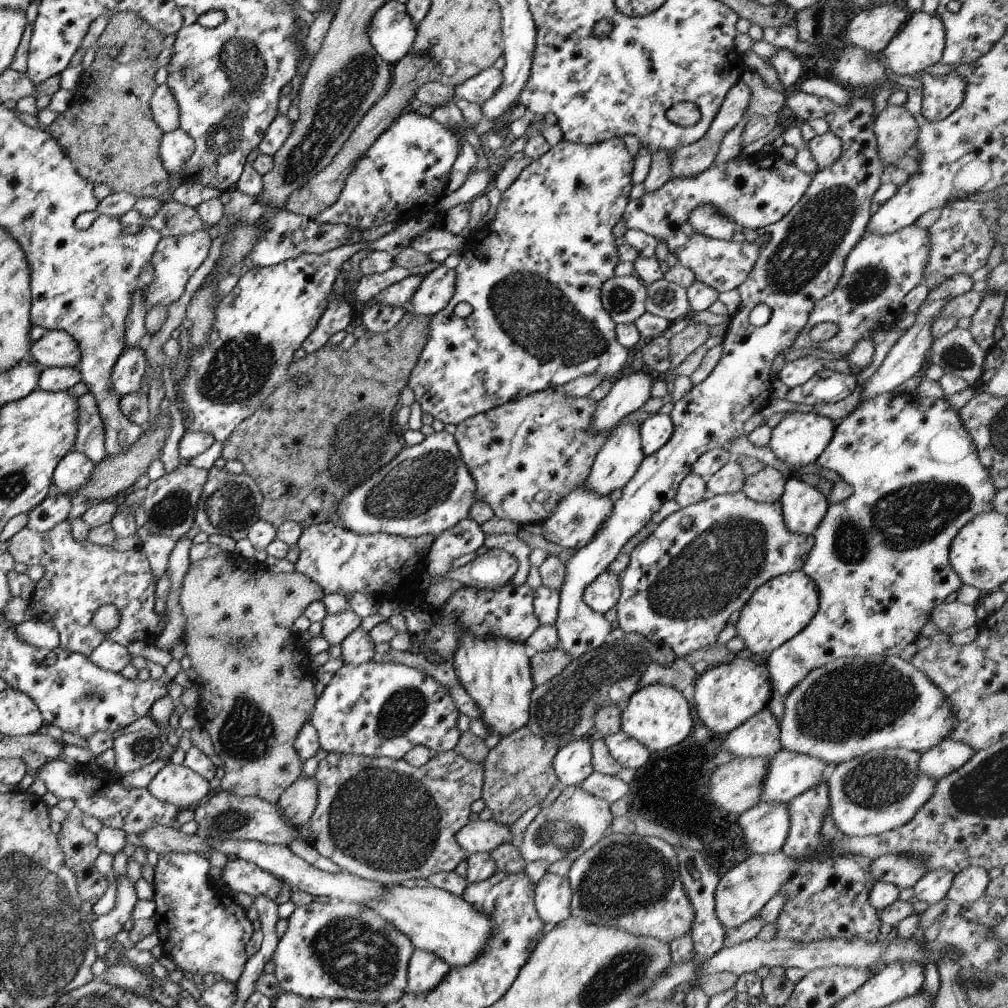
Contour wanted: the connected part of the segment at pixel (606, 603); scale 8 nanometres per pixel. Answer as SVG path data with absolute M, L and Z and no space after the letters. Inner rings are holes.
M605 570L584 589L582 602L590 610L603 614L618 602L620 592L618 576Z

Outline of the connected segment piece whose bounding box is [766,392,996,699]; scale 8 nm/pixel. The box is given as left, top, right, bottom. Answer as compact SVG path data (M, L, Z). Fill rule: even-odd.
M887 392L860 403L855 410L837 421L836 424L831 441L821 452L821 455L817 456L814 464L820 465L823 469L834 471L841 480L851 486L852 494L837 505L827 506L824 518L811 535L813 538L811 549L807 557L804 558L803 565L800 566L800 572L803 572L803 575L806 575L815 586L818 599L817 612L801 632L772 650L767 658L766 669L768 670L771 688L783 699L797 686L797 682L803 680L807 676L807 672L811 672L813 668L825 666L827 662L833 662L833 660L839 658L895 656L907 644L913 643L921 626L928 621L931 610L943 603L949 594L956 592L962 586L959 578L955 575L955 572L952 572L948 564L948 549L951 540L967 522L982 513L993 510L992 501L996 491L991 484L991 479L978 462L972 439L960 424L956 411L948 405L946 400L938 399L935 401L911 393L894 394Z

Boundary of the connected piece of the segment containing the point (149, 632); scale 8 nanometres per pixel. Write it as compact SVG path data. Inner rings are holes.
M64 519L46 532L39 533L23 527L8 542L7 552L17 564L41 565L43 577L34 584L35 592L39 592L41 604L31 604L35 619L41 623L50 623L58 633L58 648L87 657L101 642L110 641L126 647L134 641L147 645L155 643L162 632L164 618L155 614L154 591L156 582L152 575L143 550L138 546L125 552L115 552L111 546L97 547L84 541L75 542L70 534L70 521ZM111 604L118 615L117 626L110 632L100 632L91 622L94 613L104 605Z

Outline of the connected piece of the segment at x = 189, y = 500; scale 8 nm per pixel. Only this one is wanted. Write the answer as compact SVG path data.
M183 461L172 472L165 473L158 480L150 481L140 504L143 516L147 518L142 527L151 535L167 536L177 542L192 527L196 505L205 482L206 470L195 469Z

